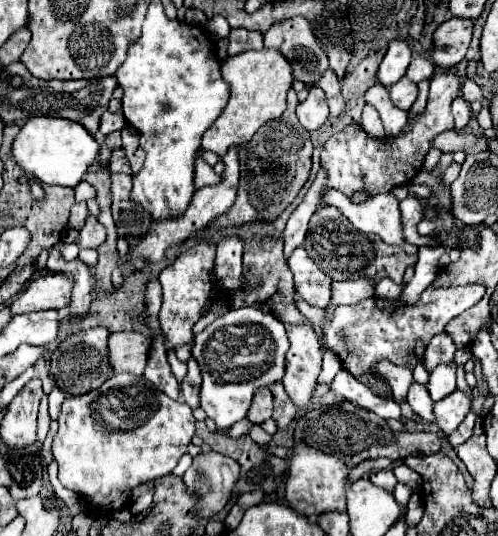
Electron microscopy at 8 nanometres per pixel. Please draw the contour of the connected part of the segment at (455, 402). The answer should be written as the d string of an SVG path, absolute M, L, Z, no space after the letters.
M455 391L449 397L445 397L445 401L437 401L435 403L435 417L437 417L437 425L443 433L451 433L459 427L459 423L463 421L463 417L471 411L471 403L473 397L465 395L463 391Z

